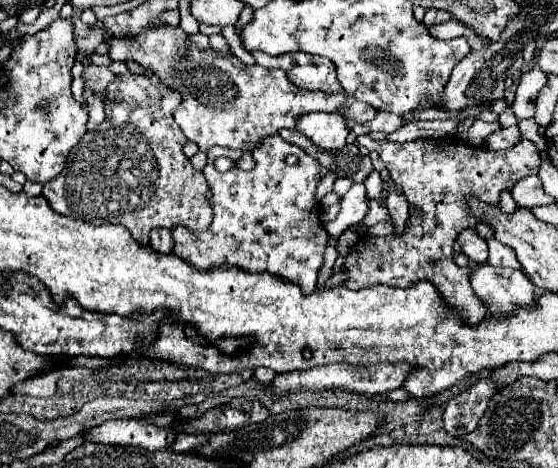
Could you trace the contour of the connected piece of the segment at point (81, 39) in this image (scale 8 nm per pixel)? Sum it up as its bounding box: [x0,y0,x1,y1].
[74,19,104,61]

